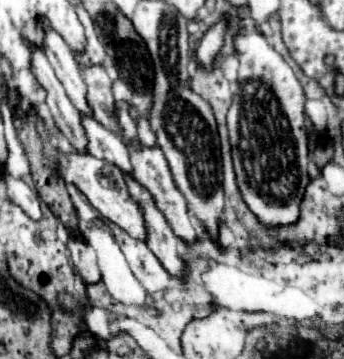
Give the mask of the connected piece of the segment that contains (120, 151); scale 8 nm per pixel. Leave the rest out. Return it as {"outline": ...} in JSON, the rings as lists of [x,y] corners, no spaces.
{"outline":[[[81,116],[81,118],[83,118],[83,128],[85,128],[87,140],[89,140],[89,146],[87,146],[89,154],[93,154],[95,158],[113,162],[121,172],[133,176],[129,152],[127,152],[125,144],[121,142],[121,138],[117,138],[113,132],[103,128],[95,118],[89,118],[89,116]]]}

